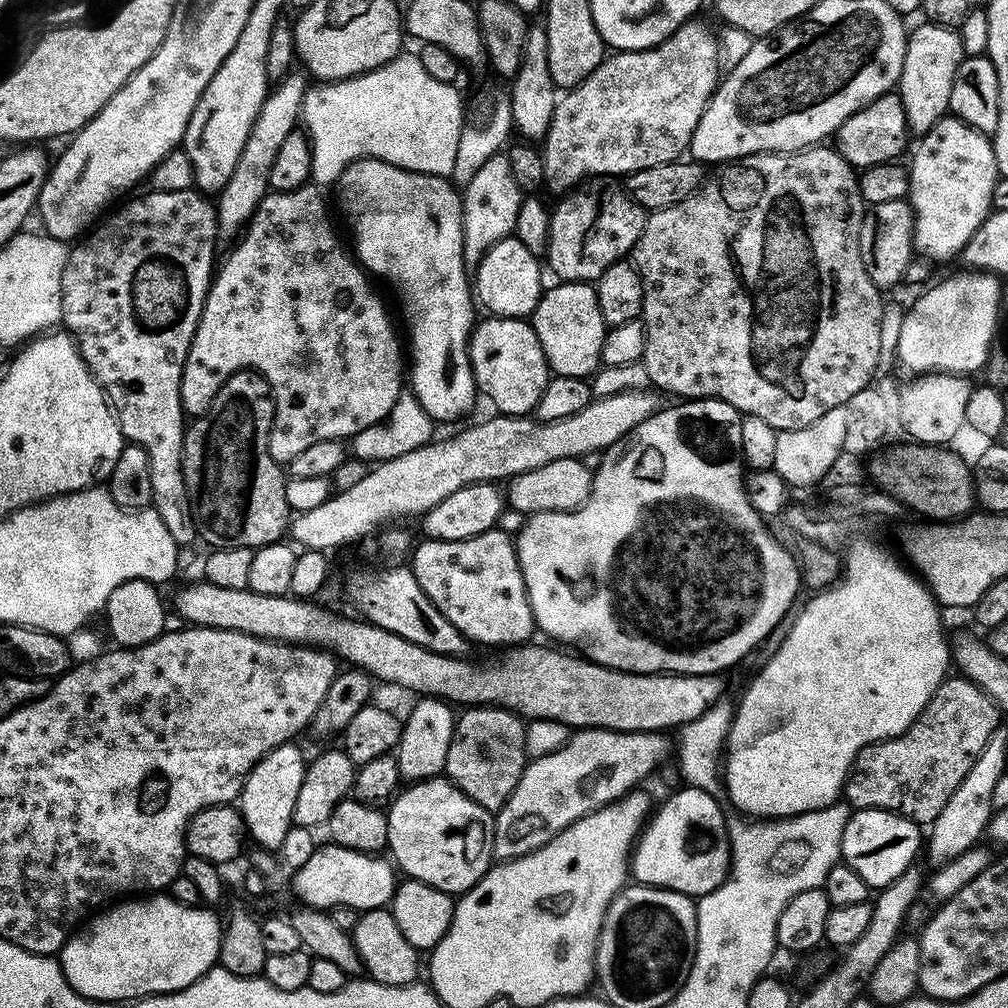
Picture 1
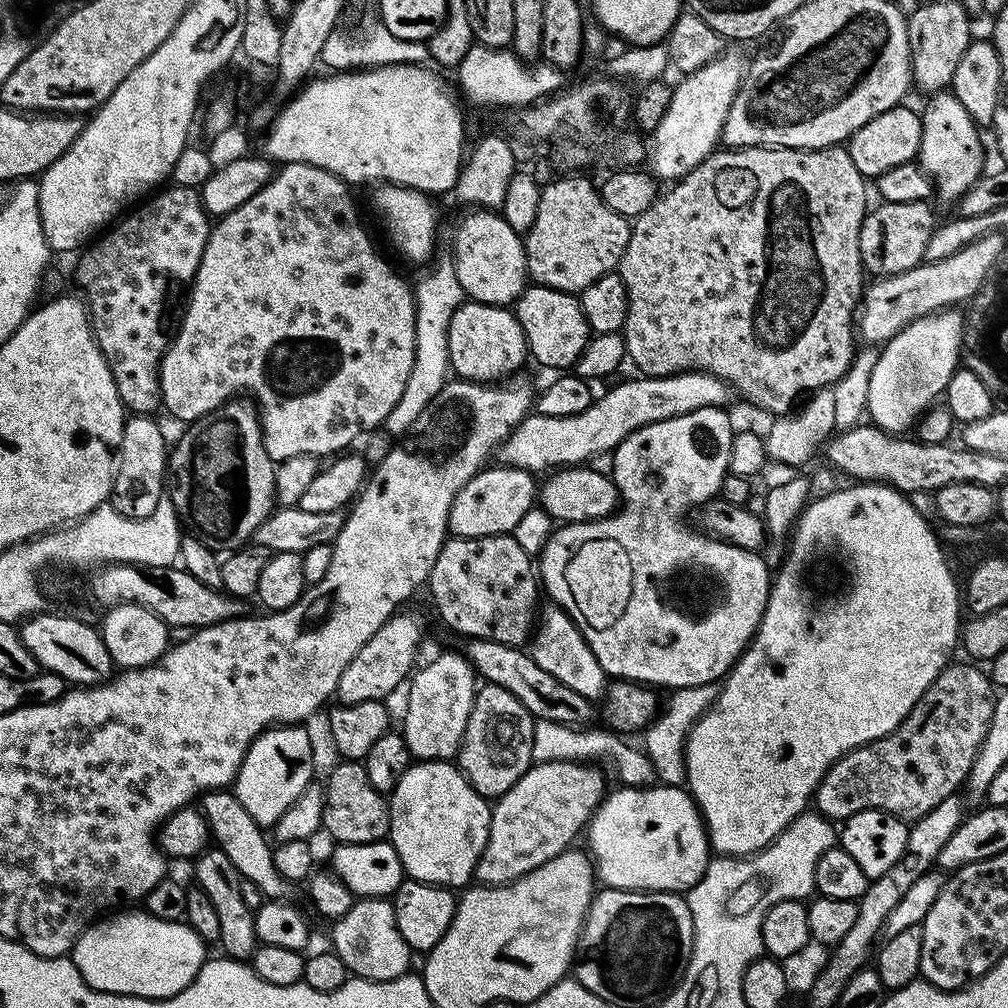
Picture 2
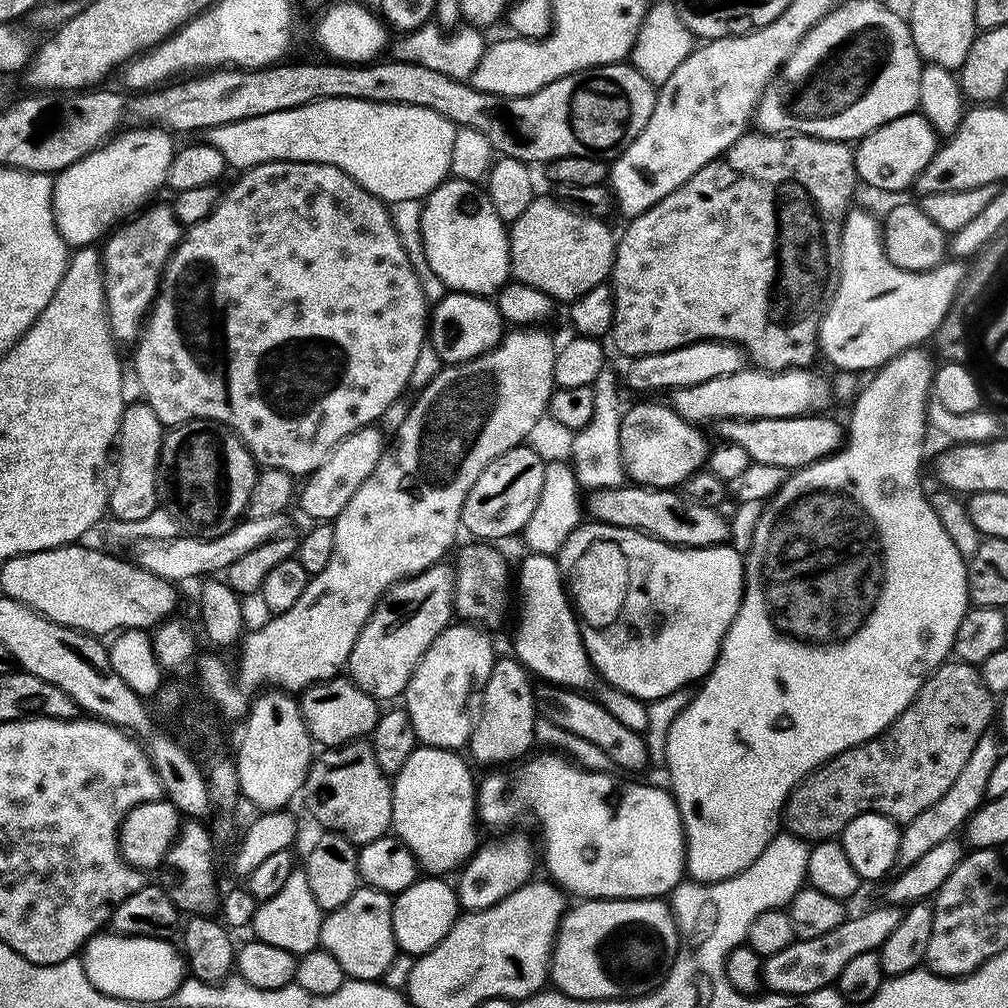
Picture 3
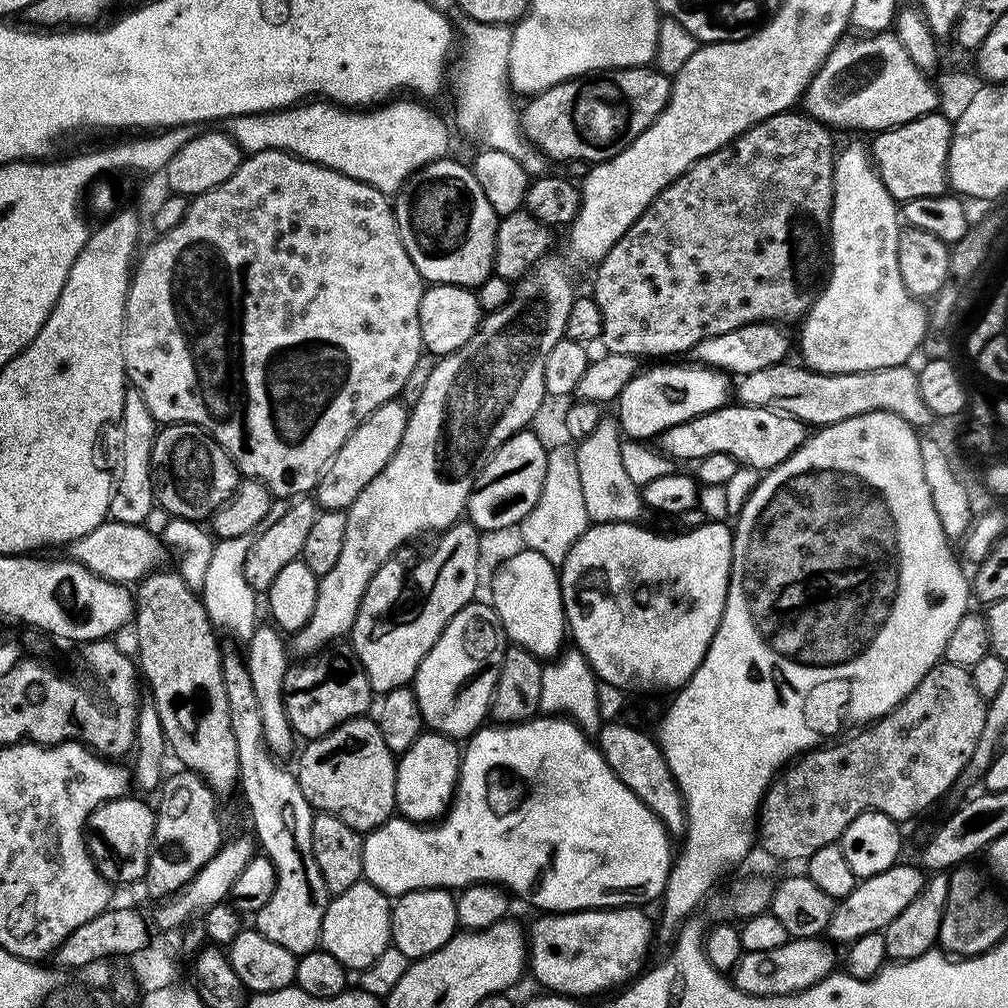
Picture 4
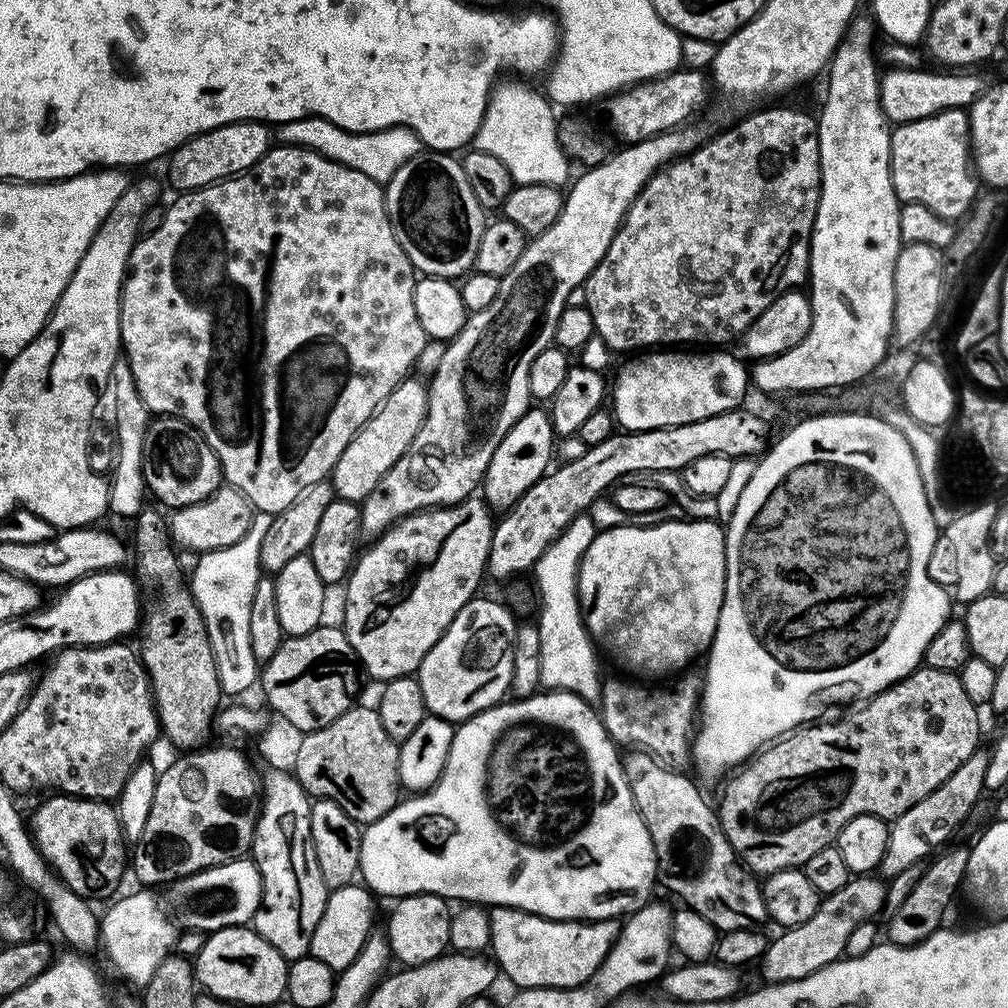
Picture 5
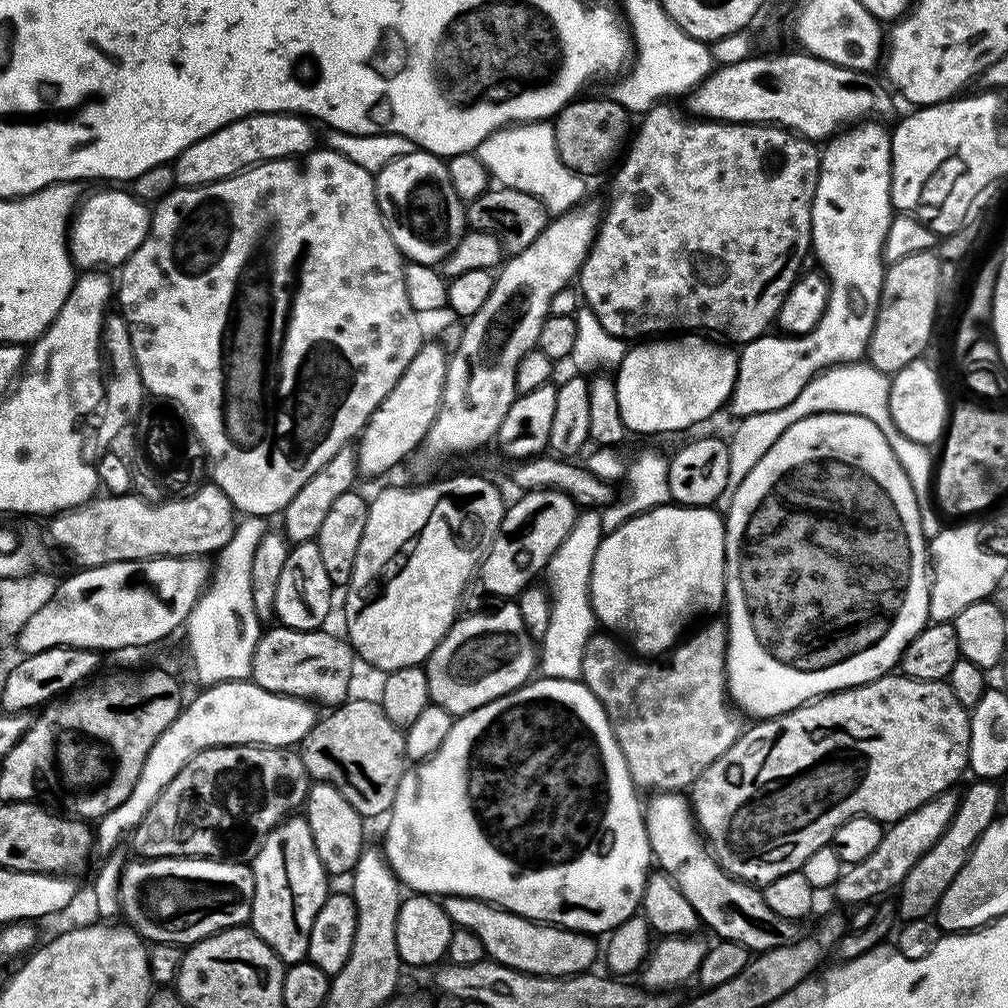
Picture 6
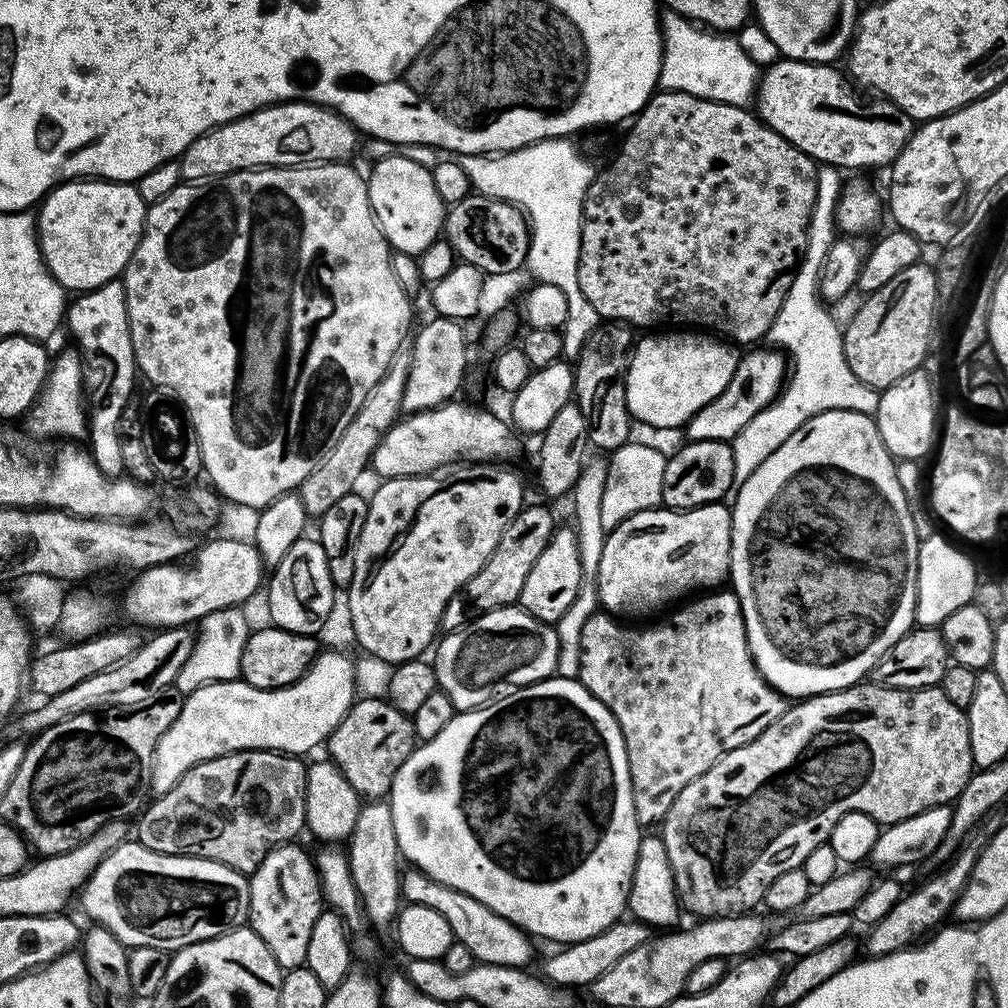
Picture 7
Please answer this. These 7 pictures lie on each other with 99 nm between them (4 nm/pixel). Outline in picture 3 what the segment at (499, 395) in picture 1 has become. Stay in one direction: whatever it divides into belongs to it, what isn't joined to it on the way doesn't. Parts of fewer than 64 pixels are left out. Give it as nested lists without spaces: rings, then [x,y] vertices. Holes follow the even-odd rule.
[[[448,292],[433,305],[428,322],[428,338],[441,363],[461,364],[470,361],[499,344],[506,324],[495,303],[489,297],[471,292]]]

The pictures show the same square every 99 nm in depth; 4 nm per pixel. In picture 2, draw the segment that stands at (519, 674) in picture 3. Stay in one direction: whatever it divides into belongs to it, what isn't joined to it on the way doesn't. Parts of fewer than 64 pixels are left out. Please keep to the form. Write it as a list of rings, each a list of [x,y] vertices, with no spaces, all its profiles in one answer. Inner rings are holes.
[[[490,683],[477,687],[458,753],[458,767],[477,794],[498,798],[532,767],[536,723],[530,710],[509,689]]]

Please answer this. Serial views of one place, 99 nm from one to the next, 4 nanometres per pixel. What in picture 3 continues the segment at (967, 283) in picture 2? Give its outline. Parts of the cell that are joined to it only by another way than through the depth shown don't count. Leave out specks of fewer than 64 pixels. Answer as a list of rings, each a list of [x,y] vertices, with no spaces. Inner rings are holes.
[[[859,206],[853,207],[844,219],[844,228],[840,232],[836,290],[820,319],[819,355],[825,356],[836,370],[863,374],[862,372],[871,373],[882,365],[889,364],[895,356],[908,348],[923,345],[923,340],[931,341],[957,298],[965,269],[965,265],[960,262],[945,262],[930,272],[907,272],[894,266],[884,249],[881,225],[872,224],[870,213],[863,212]]]

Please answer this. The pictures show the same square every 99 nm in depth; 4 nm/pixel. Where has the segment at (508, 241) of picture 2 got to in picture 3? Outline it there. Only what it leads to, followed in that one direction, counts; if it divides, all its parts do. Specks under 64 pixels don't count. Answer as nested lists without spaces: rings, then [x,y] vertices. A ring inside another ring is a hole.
[[[455,178],[443,180],[423,201],[421,238],[425,246],[425,256],[429,262],[429,268],[442,281],[445,289],[491,297],[509,283],[512,276],[512,263],[508,245],[508,228],[504,221],[498,218],[487,191],[479,183]]]

